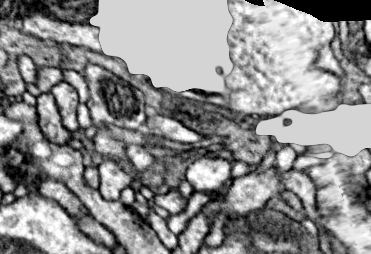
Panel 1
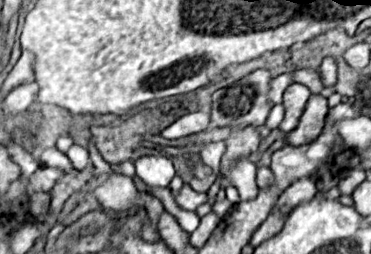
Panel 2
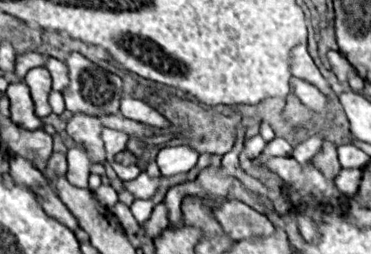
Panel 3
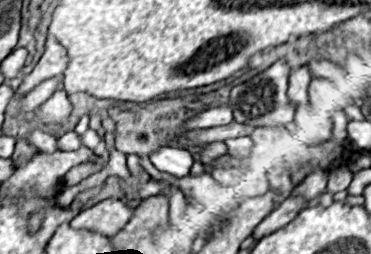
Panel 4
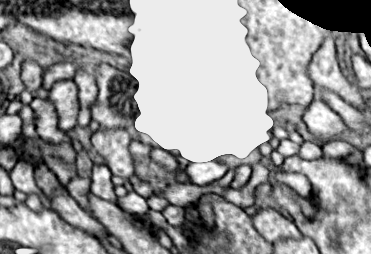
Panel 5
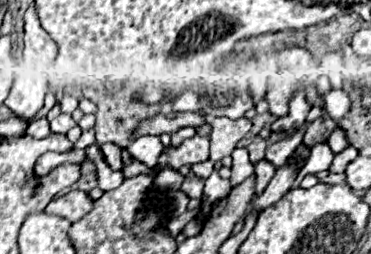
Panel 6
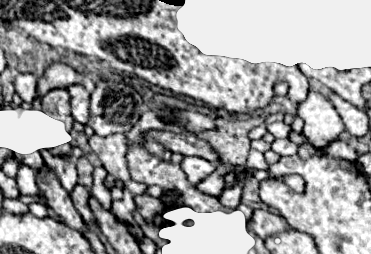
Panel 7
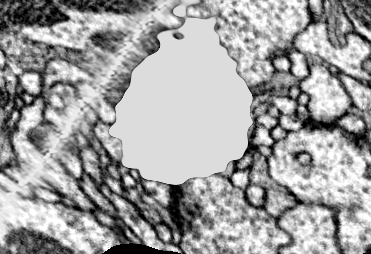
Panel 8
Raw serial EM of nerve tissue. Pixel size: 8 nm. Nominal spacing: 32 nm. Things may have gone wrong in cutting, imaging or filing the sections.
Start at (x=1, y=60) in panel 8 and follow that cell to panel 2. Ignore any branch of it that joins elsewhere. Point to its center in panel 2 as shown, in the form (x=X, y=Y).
(x=357, y=56)

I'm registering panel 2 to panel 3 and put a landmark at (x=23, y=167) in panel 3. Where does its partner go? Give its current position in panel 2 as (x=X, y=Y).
(x=301, y=186)

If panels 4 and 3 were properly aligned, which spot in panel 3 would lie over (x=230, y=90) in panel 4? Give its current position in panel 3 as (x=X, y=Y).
(x=123, y=81)

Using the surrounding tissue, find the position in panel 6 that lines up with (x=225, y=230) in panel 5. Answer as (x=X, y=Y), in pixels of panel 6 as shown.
(x=122, y=216)

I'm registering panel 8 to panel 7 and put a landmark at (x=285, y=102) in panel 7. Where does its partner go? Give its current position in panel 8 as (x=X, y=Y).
(x=288, y=78)

